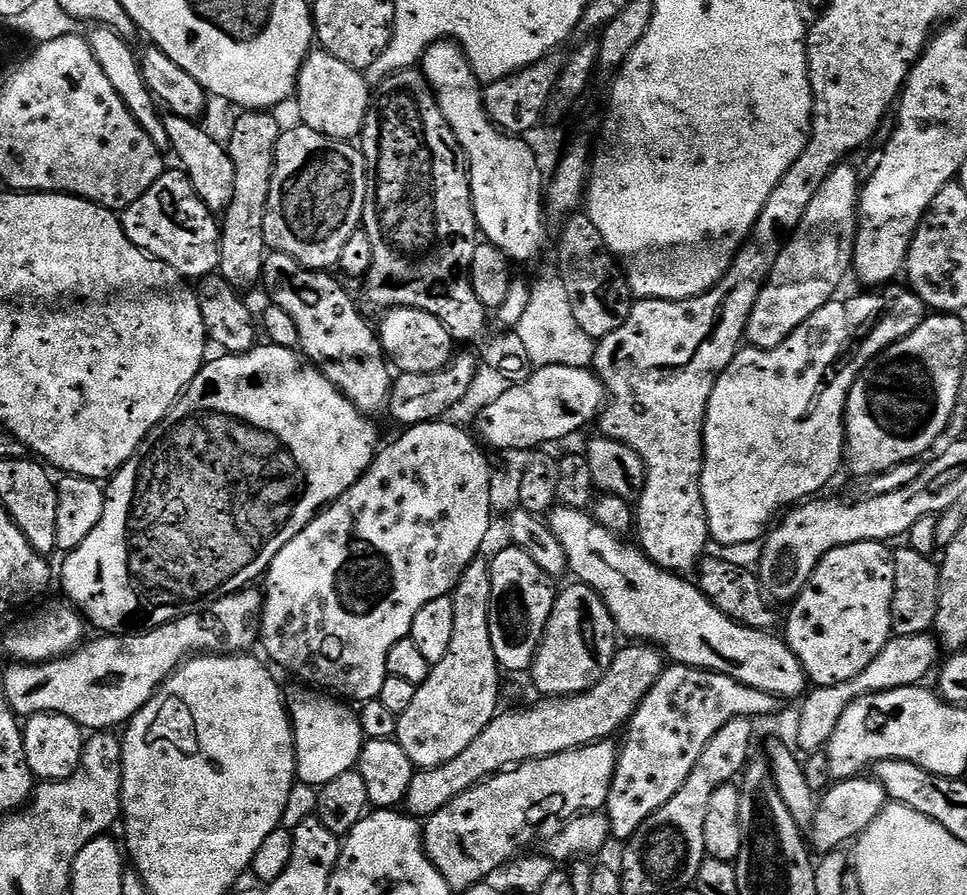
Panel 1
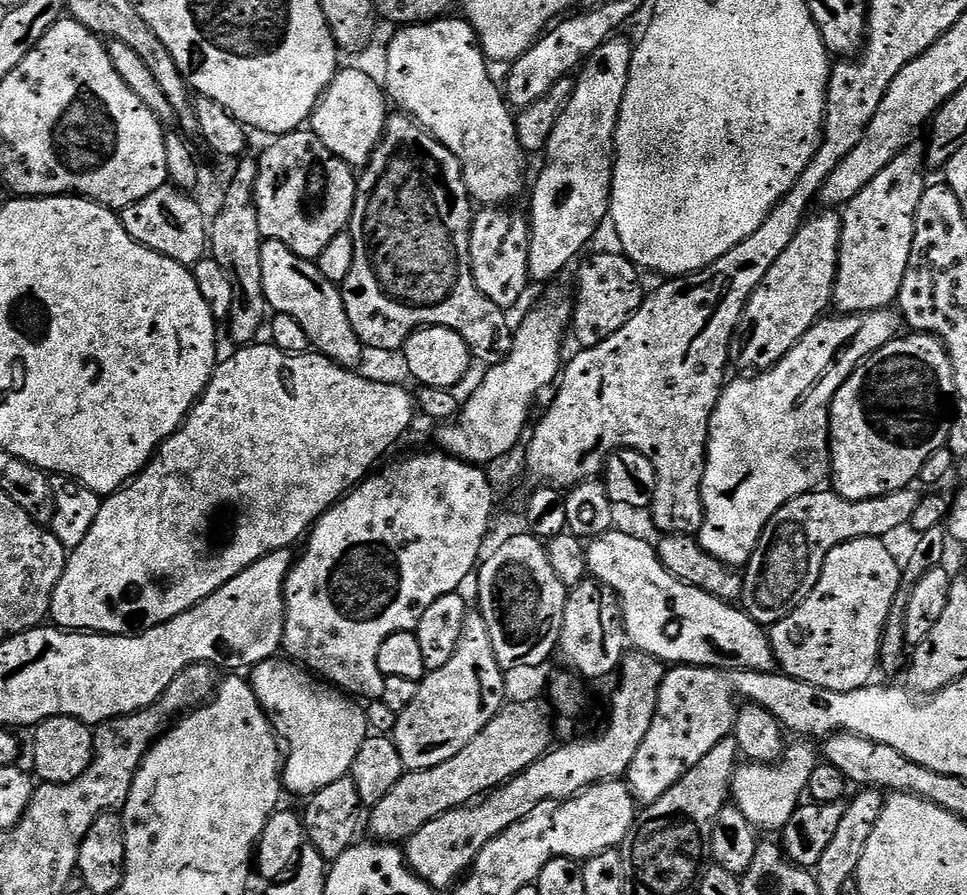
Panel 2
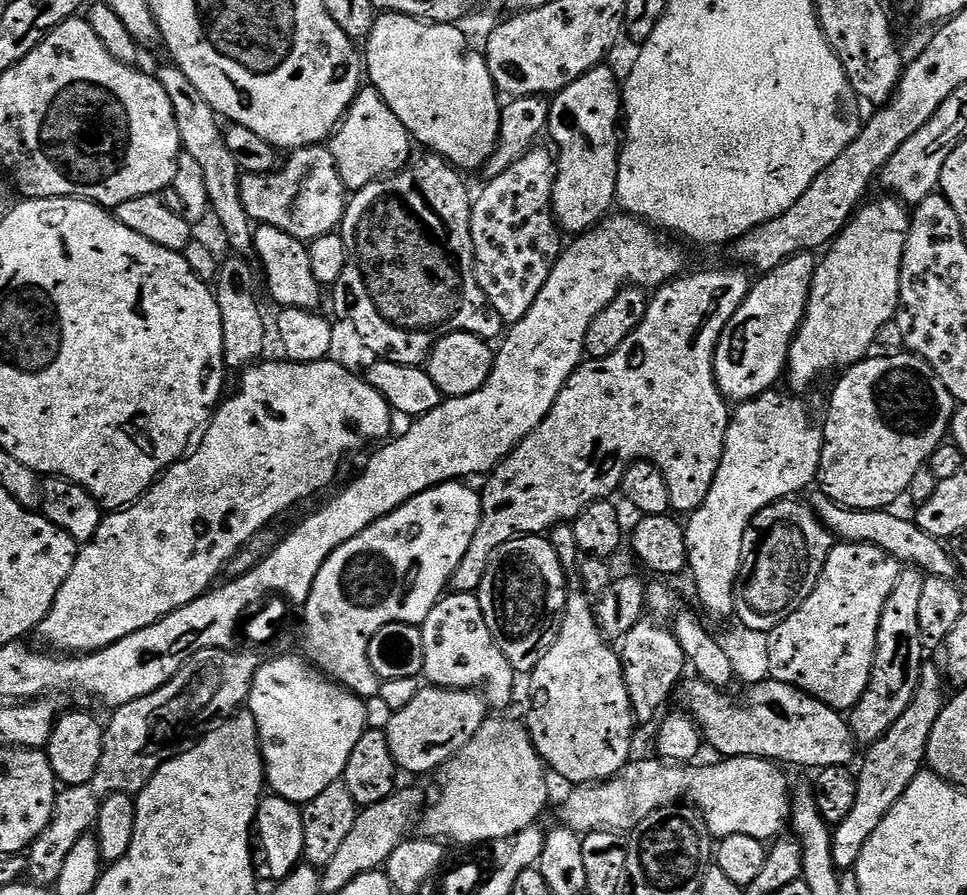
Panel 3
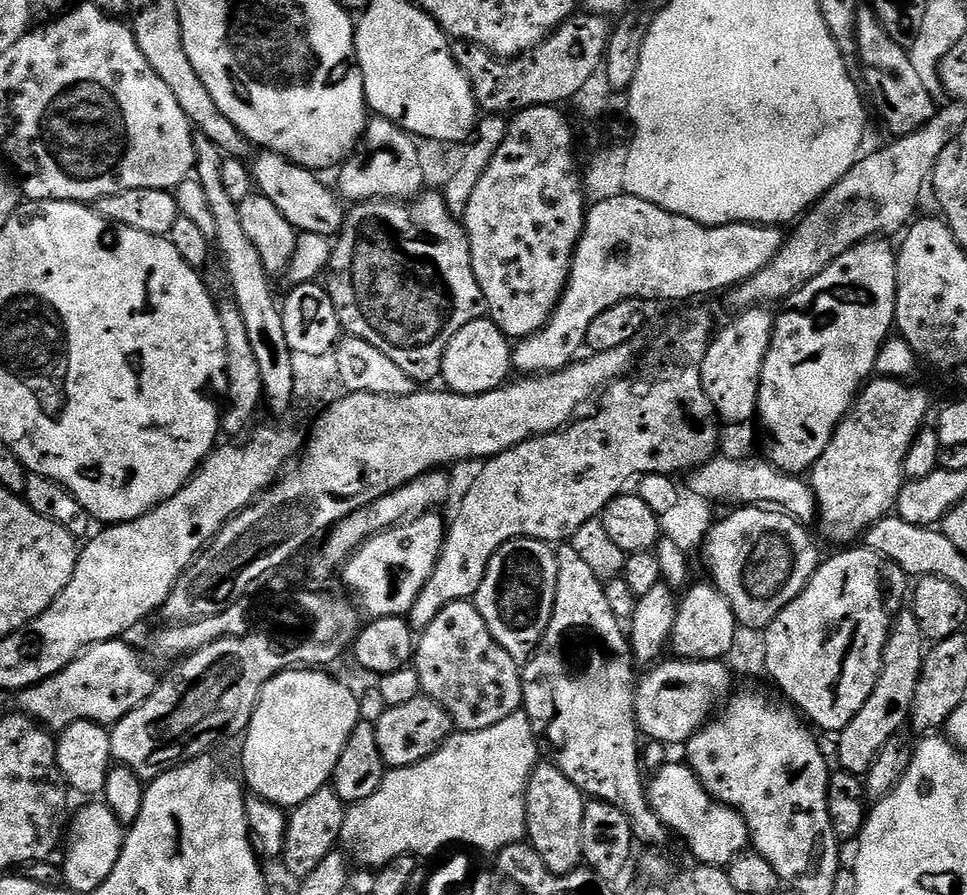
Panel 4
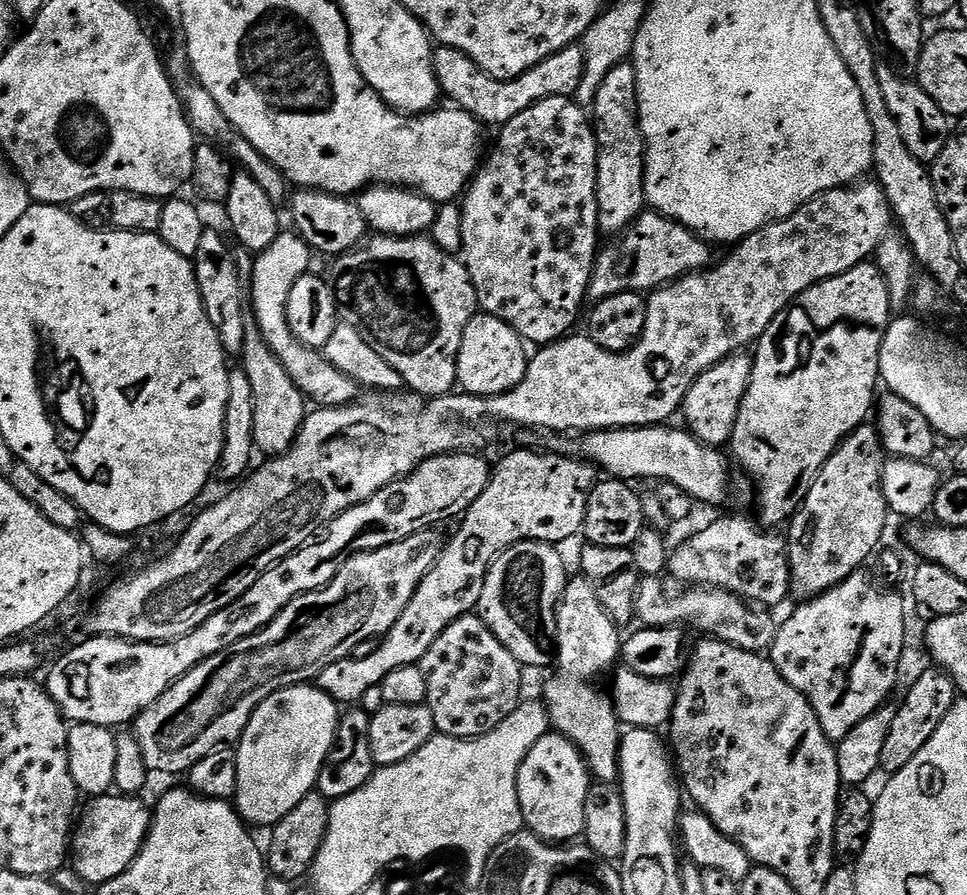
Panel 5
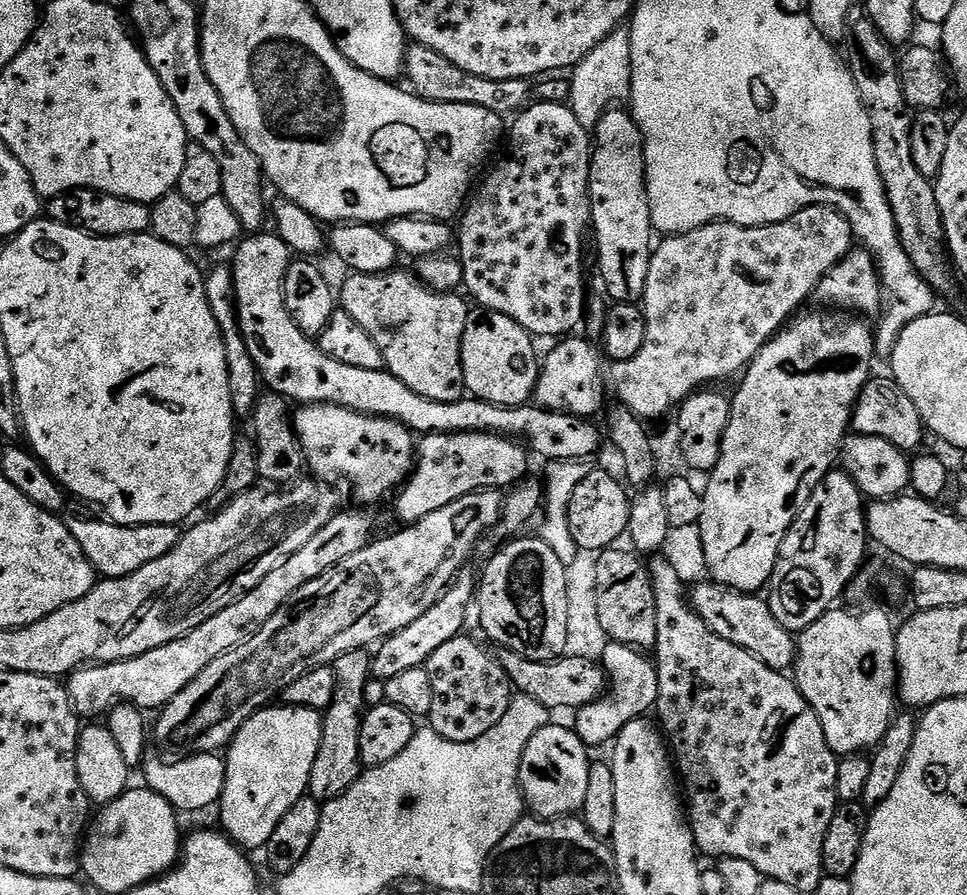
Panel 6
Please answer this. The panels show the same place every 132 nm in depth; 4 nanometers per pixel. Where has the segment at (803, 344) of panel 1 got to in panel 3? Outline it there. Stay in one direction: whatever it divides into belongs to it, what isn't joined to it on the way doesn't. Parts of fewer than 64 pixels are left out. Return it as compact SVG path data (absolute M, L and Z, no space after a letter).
M780 390L762 394L753 400L745 400L740 408L731 413L728 421L728 433L724 443L722 462L706 502L687 517L684 537L688 551L687 571L696 579L696 596L700 604L716 620L724 620L736 612L736 579L742 558L742 542L746 530L752 527L752 520L766 506L779 500L795 497L808 483L817 479L820 470L821 433L812 425L812 416L808 408L796 396L783 396Z

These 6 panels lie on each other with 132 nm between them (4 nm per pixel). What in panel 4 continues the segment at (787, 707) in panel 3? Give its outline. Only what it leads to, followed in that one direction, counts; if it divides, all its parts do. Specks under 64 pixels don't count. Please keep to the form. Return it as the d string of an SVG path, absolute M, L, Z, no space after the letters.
M668 658L645 672L648 673L641 680L639 677L636 684L636 727L649 741L656 741L665 746L687 745L691 736L700 731L712 719L717 709L727 701L734 691L734 685L732 685L734 673L727 663L719 660Z

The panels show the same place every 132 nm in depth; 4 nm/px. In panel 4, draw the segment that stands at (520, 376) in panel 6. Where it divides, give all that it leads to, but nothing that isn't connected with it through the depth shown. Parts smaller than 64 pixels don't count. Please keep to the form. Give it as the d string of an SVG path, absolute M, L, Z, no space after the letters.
M481 318L462 326L462 330L450 338L450 346L446 346L446 354L442 358L440 376L448 383L445 384L447 391L463 396L477 396L504 387L511 377L508 375L514 372L513 351L509 337L491 318Z

